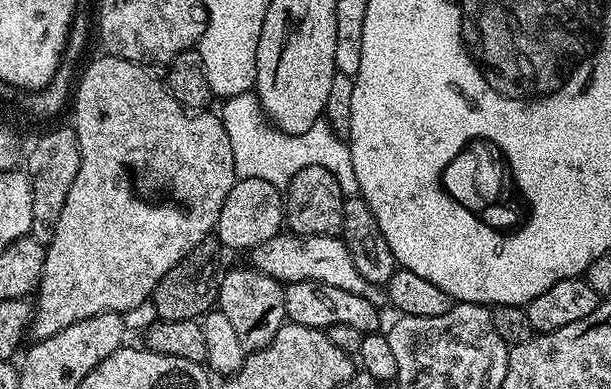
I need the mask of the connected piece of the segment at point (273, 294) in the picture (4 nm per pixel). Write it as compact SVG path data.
M252 266L231 268L228 272L226 269L222 273L217 308L225 314L225 318L229 318L241 346L248 353L253 353L273 342L273 334L277 334L277 330L281 330L281 326L287 320L284 285L269 274L258 272Z

